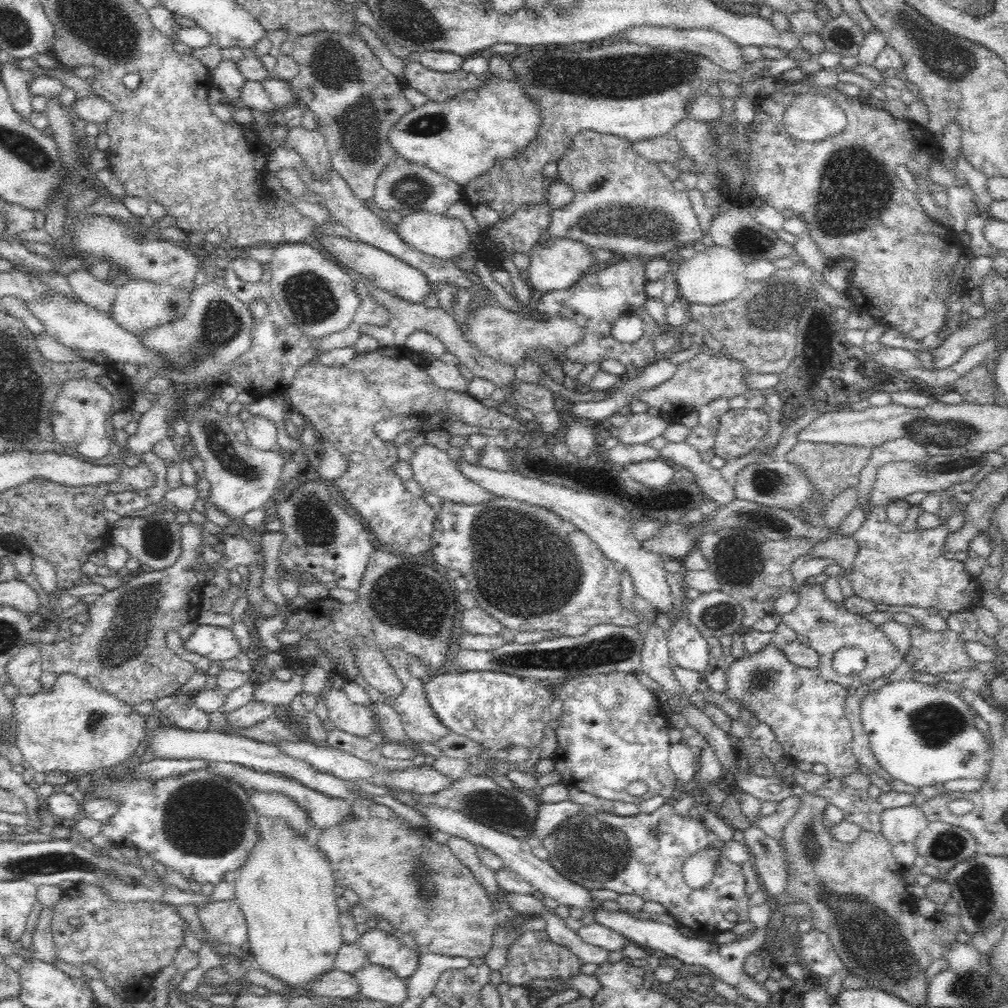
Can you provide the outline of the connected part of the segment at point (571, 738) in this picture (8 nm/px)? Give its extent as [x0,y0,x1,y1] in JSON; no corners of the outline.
[552,672,677,805]

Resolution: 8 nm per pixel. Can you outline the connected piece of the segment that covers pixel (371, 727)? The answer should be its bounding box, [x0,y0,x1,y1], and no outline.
[325,689,377,737]

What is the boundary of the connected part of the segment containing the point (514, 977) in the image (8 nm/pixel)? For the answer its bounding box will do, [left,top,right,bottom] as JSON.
[500,931,582,987]

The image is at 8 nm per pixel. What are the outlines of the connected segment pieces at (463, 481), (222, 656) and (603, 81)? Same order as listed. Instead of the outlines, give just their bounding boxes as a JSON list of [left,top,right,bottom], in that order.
[[408,443,496,504],[183,625,242,662],[460,41,797,218]]

